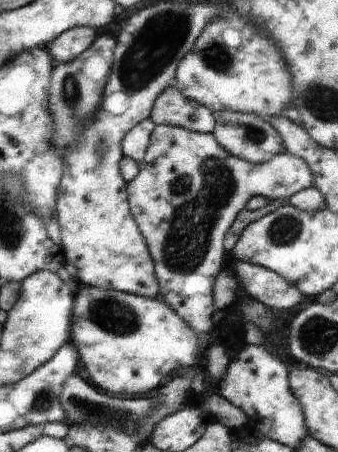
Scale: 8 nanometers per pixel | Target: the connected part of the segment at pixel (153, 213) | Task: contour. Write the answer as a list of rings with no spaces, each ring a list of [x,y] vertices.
[[[159,124],[154,127],[145,155],[143,159],[138,162],[138,165],[139,173],[128,183],[130,187],[127,188],[127,193],[130,193],[131,213],[135,213],[135,221],[139,221],[139,227],[142,228],[143,237],[147,237],[147,241],[151,241],[150,254],[151,257],[155,257],[155,270],[157,270],[157,278],[161,285],[161,293],[159,293],[159,296],[179,314],[179,317],[183,318],[183,321],[186,321],[191,326],[191,329],[195,330],[195,333],[198,334],[198,338],[200,339],[200,344],[203,345],[204,349],[207,349],[207,345],[209,345],[210,341],[208,337],[215,326],[213,321],[215,309],[213,309],[212,305],[213,284],[219,272],[226,267],[226,264],[223,262],[226,250],[224,239],[231,224],[235,221],[237,214],[242,209],[245,209],[248,201],[255,196],[263,196],[268,200],[289,201],[290,197],[294,196],[297,192],[301,192],[314,185],[313,173],[310,166],[307,165],[307,162],[303,158],[291,155],[287,151],[273,157],[273,159],[269,160],[267,163],[254,164],[227,153],[227,151],[219,145],[219,142],[212,133],[204,134],[182,128],[181,126],[166,126],[165,124]]]

